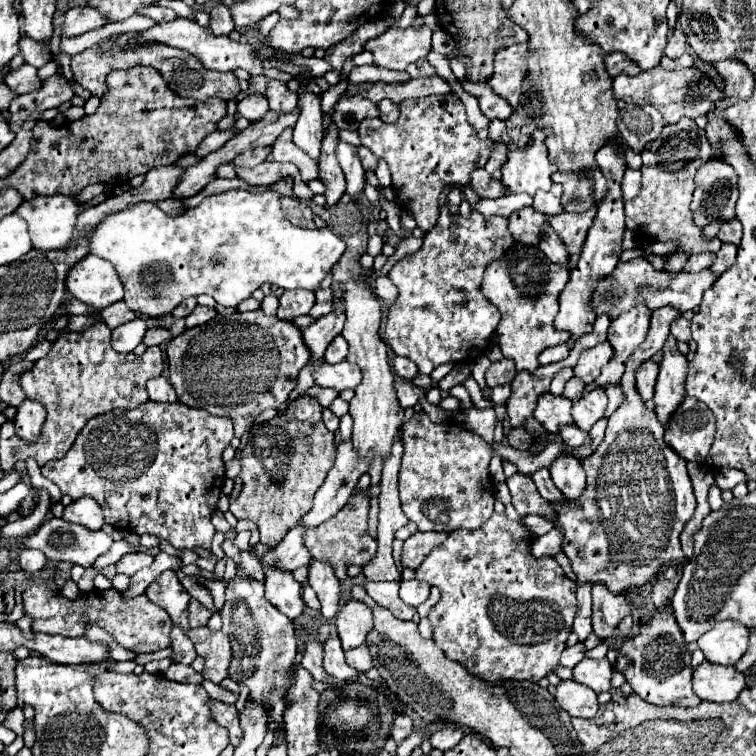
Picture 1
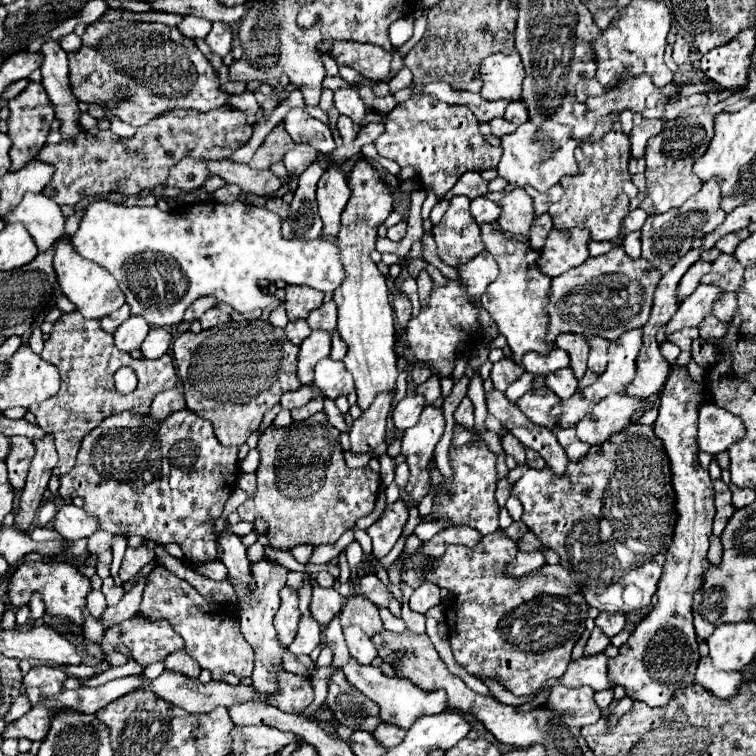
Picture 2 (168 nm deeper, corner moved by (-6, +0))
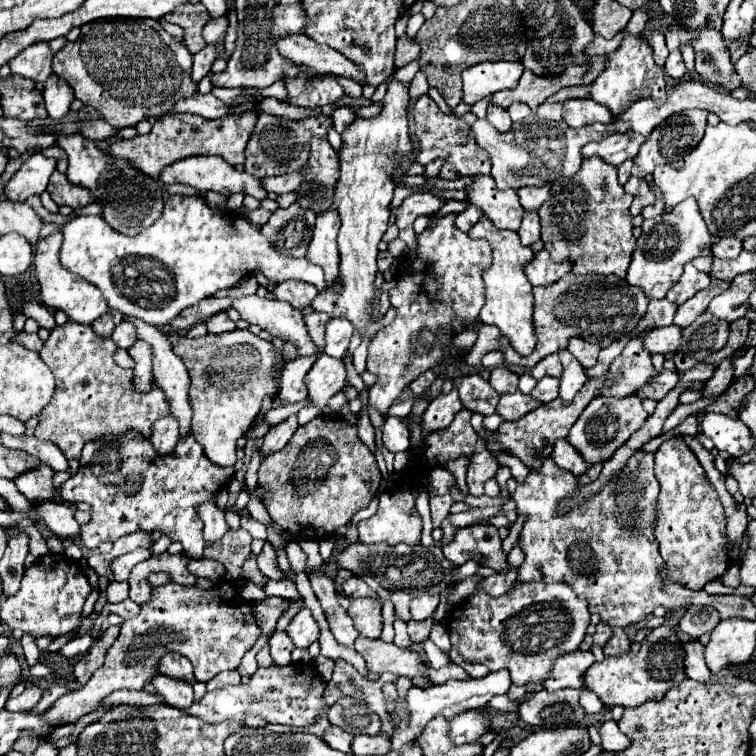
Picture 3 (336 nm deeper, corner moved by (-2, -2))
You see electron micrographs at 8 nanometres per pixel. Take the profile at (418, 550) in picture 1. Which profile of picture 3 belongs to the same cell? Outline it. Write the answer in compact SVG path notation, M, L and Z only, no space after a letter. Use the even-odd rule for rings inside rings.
M473 524L457 528L455 538L441 546L441 550L455 566L465 564L467 560L477 560L481 566L493 568L497 572L509 570L507 556L501 550L501 538L495 526Z

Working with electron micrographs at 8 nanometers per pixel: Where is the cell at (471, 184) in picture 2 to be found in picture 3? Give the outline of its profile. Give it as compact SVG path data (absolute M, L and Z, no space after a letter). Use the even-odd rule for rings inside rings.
M415 192L407 196L401 204L397 214L397 226L399 226L399 238L407 242L409 250L415 254L417 250L417 238L413 238L413 222L421 214L435 214L445 204L445 198L435 196L433 192Z

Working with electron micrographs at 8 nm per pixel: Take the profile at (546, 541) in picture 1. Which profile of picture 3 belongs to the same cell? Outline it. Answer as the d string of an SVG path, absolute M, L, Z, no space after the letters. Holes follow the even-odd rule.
M509 570L509 572L497 572L497 574L491 574L489 578L485 578L479 588L487 590L491 596L501 596L501 594L507 594L511 588L517 586L517 570Z

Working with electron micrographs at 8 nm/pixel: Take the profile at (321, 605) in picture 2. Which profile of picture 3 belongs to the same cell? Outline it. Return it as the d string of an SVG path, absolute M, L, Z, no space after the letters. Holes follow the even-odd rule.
M301 608L297 612L297 616L287 626L287 634L297 648L307 648L319 638L319 624L315 622L309 608Z

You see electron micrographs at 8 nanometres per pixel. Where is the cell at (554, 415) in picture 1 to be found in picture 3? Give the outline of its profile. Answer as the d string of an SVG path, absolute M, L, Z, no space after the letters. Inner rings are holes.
M519 390L513 394L501 394L501 400L497 404L497 414L503 420L519 420L521 416L525 416L527 412L535 410L541 402L535 400L529 394L521 394Z

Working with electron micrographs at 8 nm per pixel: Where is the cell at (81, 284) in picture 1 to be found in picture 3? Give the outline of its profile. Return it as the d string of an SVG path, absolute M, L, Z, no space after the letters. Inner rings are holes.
M53 232L51 236L43 238L39 246L35 246L35 270L41 284L41 298L47 306L61 308L69 316L69 320L79 324L91 324L109 312L109 304L97 286L93 286L85 278L79 278L75 272L63 268L59 260L59 250L61 250L61 232Z

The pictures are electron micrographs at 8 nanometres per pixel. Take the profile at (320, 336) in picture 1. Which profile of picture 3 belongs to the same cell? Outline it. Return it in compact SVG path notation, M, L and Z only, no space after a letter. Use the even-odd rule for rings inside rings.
M297 356L295 360L287 362L281 372L281 390L279 398L285 402L301 402L307 398L305 376L311 370L319 356Z

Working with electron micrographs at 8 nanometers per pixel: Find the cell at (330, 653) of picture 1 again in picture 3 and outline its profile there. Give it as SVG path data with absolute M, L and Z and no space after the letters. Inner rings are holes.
M497 670L491 672L485 678L469 678L469 680L449 680L441 686L431 686L431 688L417 688L411 686L405 698L397 698L393 704L393 712L389 712L389 720L393 726L393 748L399 750L401 746L417 740L417 736L425 730L427 722L435 716L443 716L445 720L451 720L455 714L463 712L463 710L475 710L475 708L483 708L487 706L487 702L497 696L497 694L505 694L511 686L511 678L507 674L507 670ZM407 704L407 708L405 708Z

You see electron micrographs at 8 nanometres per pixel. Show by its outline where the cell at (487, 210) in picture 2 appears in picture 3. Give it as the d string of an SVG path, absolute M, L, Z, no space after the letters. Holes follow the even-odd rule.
M469 204L467 210L463 210L463 212L457 216L455 224L461 226L461 230L469 230L481 216L483 216L483 210L479 210L479 206L475 206L475 204Z

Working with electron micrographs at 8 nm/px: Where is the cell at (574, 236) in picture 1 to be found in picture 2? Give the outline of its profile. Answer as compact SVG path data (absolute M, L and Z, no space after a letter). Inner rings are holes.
M551 230L543 248L541 248L541 258L539 258L539 268L543 274L549 278L555 278L569 268L575 268L583 264L589 258L587 250L589 234L587 230L571 230L571 238L565 238L561 230Z

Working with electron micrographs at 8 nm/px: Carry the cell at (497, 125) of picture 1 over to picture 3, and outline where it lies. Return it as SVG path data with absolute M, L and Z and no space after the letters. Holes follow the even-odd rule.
M489 106L489 108L487 108L487 120L489 120L499 132L511 130L511 118L509 118L509 114L507 114L507 110L499 110L499 106Z

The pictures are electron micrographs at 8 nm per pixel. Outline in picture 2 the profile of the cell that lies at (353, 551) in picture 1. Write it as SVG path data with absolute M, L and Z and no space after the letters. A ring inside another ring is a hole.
M317 412L289 428L267 428L257 448L261 452L257 494L247 498L237 508L237 514L247 522L255 522L257 516L265 518L269 524L267 538L273 548L291 550L299 544L335 544L361 516L373 512L381 478L369 466L353 470L345 464L339 430L329 424L325 412Z

